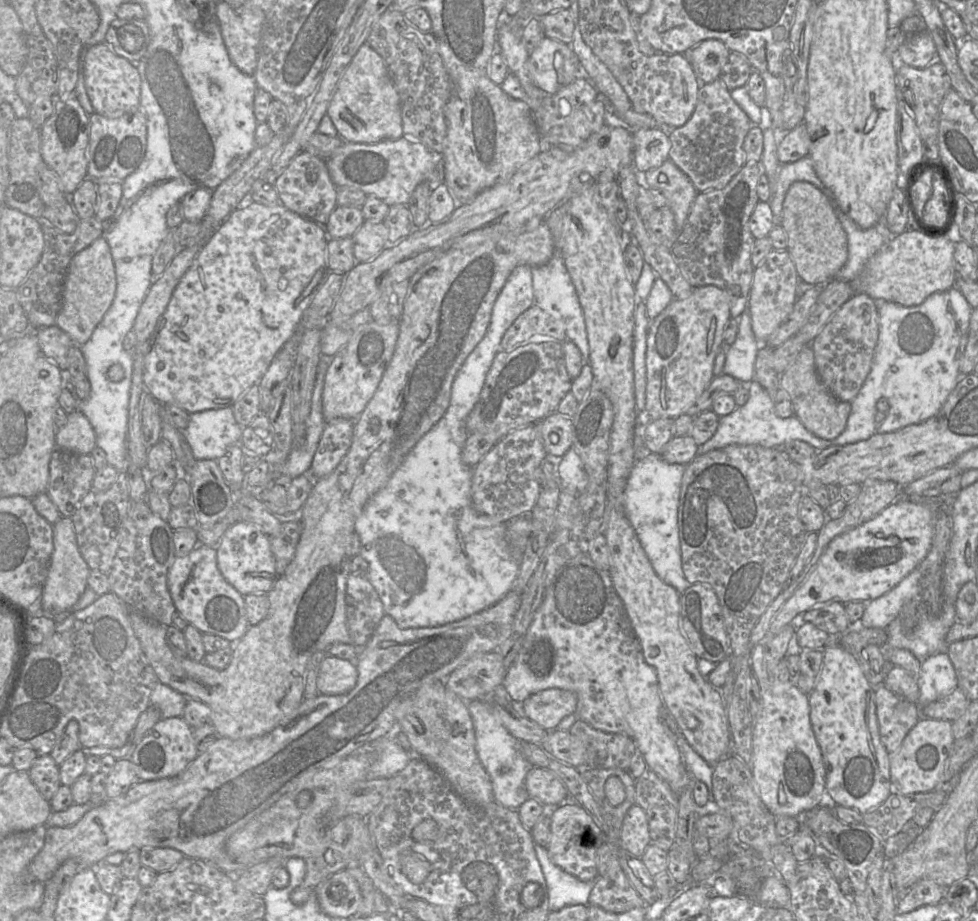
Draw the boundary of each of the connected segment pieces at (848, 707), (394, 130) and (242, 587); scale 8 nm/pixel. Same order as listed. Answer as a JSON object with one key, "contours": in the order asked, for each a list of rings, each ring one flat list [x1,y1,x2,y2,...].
{"contours":[[[832,638,823,650,823,664,814,689,809,694,810,721,822,753,826,772,825,788,830,803,863,814,876,809,890,793,890,755,880,741,874,687,867,681,857,659]],[[363,44,353,57,329,103,327,114,344,141,378,143,404,135,401,101,383,58]],[[238,521,223,534,217,551,217,565,225,580,243,596,268,593,277,579,275,559,270,549,269,537,254,525]]]}

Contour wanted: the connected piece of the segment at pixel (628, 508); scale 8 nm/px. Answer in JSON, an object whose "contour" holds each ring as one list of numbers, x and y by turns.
{"contour":[[648,453,637,460,630,472,623,494,624,514,657,576,683,594,690,587,682,569,678,508,685,465,667,463,661,455]]}

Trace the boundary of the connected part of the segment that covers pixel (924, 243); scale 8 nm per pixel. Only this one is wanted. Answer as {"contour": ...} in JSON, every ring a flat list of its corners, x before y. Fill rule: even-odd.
{"contour":[[904,231,867,262,861,275,850,282,855,293,864,293,904,307,918,306,936,292,955,287,957,273,954,263,955,244,945,237,931,238,919,231]]}

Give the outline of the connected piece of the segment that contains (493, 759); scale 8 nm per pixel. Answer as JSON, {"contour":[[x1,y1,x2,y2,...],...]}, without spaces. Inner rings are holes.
{"contour":[[479,699,467,703,475,731,477,756,490,778,494,800,517,810,529,798,525,778,534,766,522,755,520,741,502,725,489,705]]}

